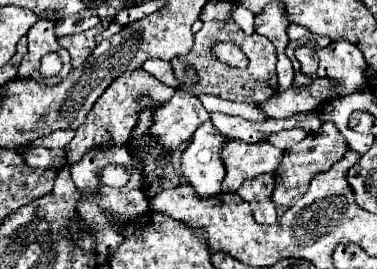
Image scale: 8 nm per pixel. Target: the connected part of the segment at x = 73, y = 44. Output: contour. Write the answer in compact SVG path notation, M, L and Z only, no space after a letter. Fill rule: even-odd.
M100 21L95 27L77 33L77 35L69 35L69 37L59 37L59 45L63 49L69 51L71 55L71 67L79 67L89 53L95 49L95 35L101 33L102 29L107 29L111 25L111 21Z

